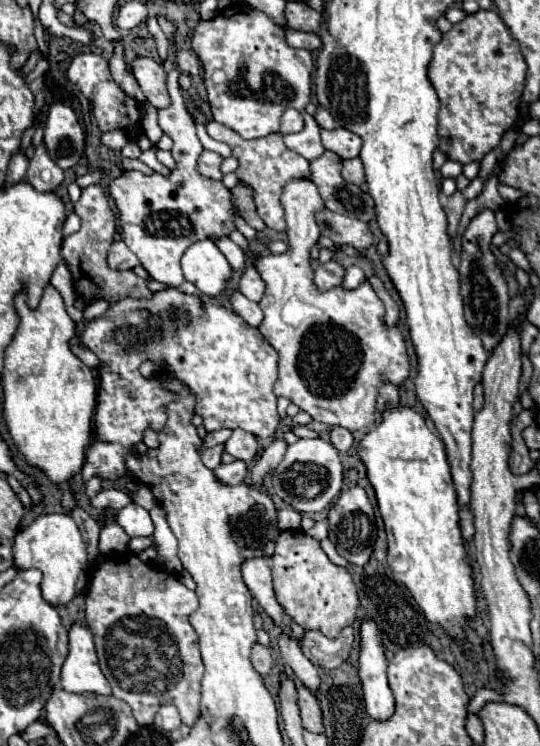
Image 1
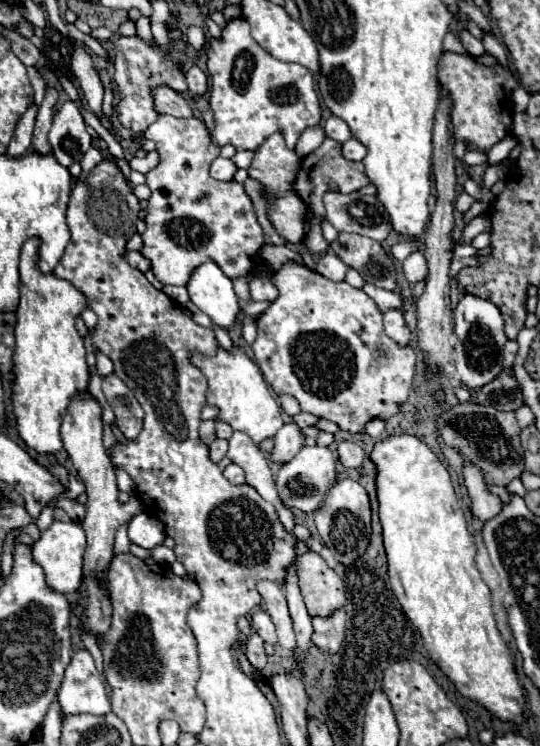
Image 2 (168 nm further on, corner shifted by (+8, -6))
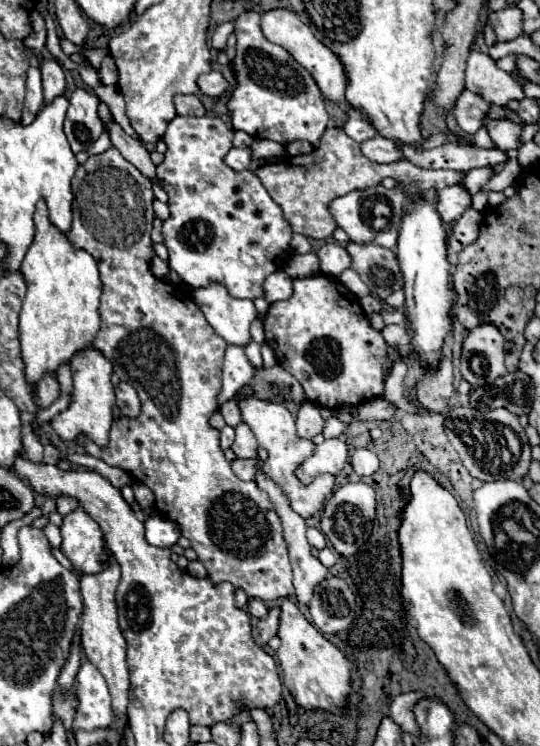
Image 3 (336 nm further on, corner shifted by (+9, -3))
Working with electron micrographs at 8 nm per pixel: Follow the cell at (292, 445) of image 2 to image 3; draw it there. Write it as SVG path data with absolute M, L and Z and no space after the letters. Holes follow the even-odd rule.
M306 401L306 403L300 407L300 411L298 411L296 425L298 425L298 435L304 437L304 439L312 439L314 435L322 433L322 429L324 429L324 419L322 419L322 415L320 415L320 411L318 411L318 405Z

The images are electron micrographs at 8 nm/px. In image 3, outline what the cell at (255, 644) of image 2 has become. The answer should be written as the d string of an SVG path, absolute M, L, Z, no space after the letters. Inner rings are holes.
M272 607L268 615L258 621L258 625L252 631L252 637L256 639L256 643L260 643L260 647L264 647L278 633L278 625L280 625L280 607Z

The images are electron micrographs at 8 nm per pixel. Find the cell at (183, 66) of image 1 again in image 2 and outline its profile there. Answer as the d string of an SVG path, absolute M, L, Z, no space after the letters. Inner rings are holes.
M191 66L185 70L185 80L187 80L189 92L193 92L193 94L207 92L207 74L203 70L199 70L197 66Z

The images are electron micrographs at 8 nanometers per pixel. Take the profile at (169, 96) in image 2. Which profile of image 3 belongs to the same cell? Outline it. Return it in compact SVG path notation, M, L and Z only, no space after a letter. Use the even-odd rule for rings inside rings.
M178 95L176 111L178 115L192 115L192 117L202 117L206 113L202 101L196 95Z

